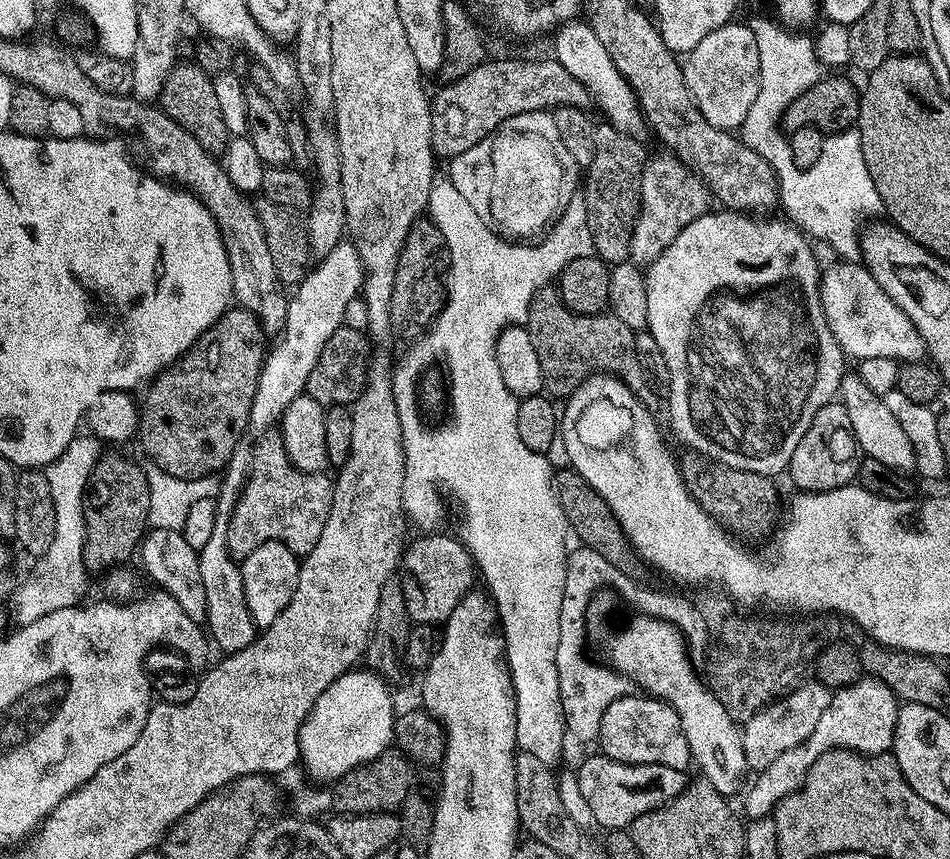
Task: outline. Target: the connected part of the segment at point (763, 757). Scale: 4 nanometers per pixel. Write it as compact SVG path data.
M804 682L793 688L788 695L780 697L758 714L754 714L749 720L743 721L740 737L749 769L766 768L774 758L781 757L786 750L804 743L813 733L814 726L821 720L821 715L825 713L832 700L832 695L833 693L821 683Z

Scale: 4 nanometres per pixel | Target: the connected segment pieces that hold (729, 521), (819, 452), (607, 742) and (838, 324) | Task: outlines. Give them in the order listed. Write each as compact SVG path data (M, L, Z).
M691 450L685 451L679 457L680 477L684 479L686 490L698 502L698 506L702 506L702 510L706 510L706 514L710 514L719 524L728 529L733 536L744 540L750 538L760 538L767 534L773 528L778 520L778 512L776 516L776 480L771 476L763 476L754 470L738 470L731 468L725 464L718 464L715 460L709 460L707 456L703 456L700 452Z
M833 402L822 406L818 414L814 414L814 422L810 422L810 430L802 434L802 442L794 446L794 454L790 458L786 472L792 475L795 486L802 492L825 492L851 484L857 479L862 453L856 444L854 430L850 426L850 414L846 414L846 406Z
M629 694L610 702L602 714L599 751L623 764L661 764L687 769L692 764L682 722L672 707L647 694Z
M836 262L833 268L825 267L820 278L820 301L830 330L845 357L852 359L853 356L856 362L866 358L890 358L897 362L925 359L922 334L918 334L902 306L898 306L882 286L878 286L863 263Z

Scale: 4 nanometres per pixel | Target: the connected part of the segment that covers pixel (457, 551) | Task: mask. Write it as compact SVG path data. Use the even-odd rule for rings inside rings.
M420 534L402 553L402 568L412 575L402 584L406 610L409 621L416 624L443 625L450 614L454 614L454 608L462 602L462 598L473 591L472 579L477 579L478 576L471 554L455 535L436 535L440 534Z

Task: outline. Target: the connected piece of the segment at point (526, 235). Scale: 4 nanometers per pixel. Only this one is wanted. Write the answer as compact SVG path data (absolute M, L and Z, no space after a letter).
M551 111L518 114L514 118L506 118L506 122L502 122L491 134L482 137L474 146L470 146L470 150L451 157L449 164L452 165L449 166L447 175L454 182L454 186L458 186L458 190L462 193L462 198L466 198L466 202L470 202L472 209L478 213L478 218L482 218L482 222L486 222L488 229L496 233L497 236L505 237L513 242L528 242L533 238L543 237L574 200L570 189L573 188L576 182L578 167L574 158L566 152L565 146L562 146L561 135L558 134L557 127L554 126L554 118Z

